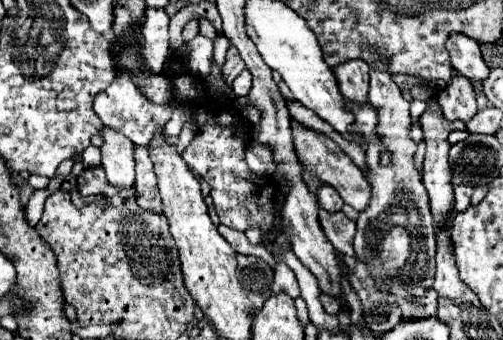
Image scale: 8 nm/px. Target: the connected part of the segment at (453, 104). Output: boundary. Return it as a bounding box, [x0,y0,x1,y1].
[438,73,478,121]

